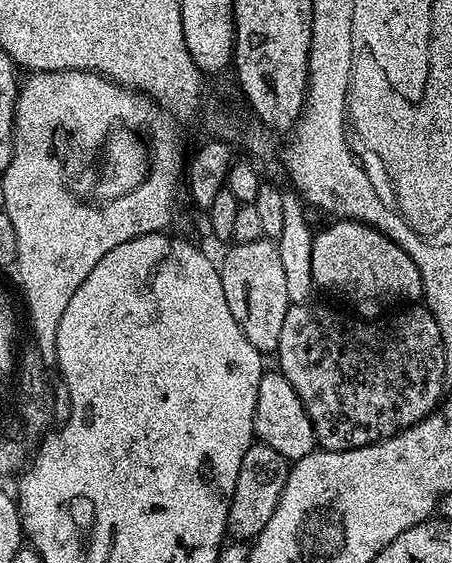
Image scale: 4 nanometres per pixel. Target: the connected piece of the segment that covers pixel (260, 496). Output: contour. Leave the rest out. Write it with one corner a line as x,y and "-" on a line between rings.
254,442
246,450
242,458
242,470
234,486
234,498
230,502
228,511
228,530
233,541
251,542
259,532
266,530
266,522
270,522
278,506
278,498
282,498
289,467
289,460
278,454
274,446

